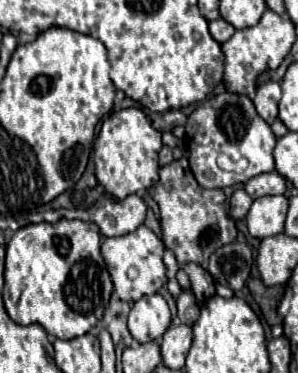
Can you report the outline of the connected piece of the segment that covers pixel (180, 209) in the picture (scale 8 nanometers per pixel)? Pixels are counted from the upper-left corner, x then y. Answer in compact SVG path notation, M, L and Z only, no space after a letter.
M177 159L159 171L159 183L149 189L149 195L157 201L161 209L161 229L163 243L171 249L179 265L197 263L207 265L207 259L223 245L229 245L237 239L235 221L227 213L227 197L221 189L205 189L197 183L189 169L189 161Z

